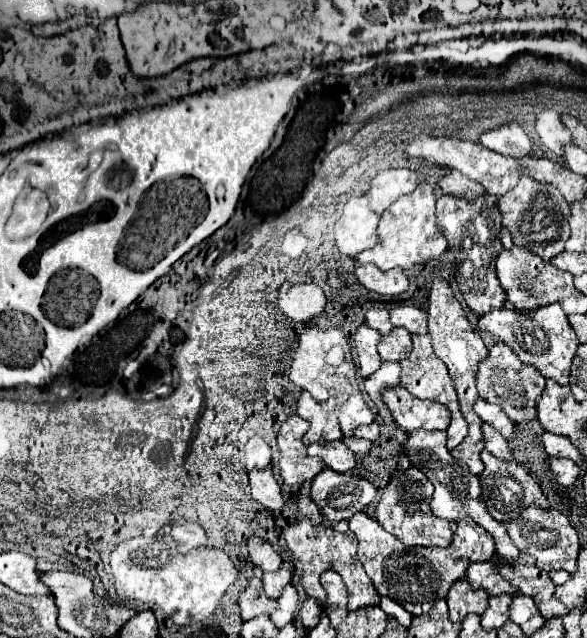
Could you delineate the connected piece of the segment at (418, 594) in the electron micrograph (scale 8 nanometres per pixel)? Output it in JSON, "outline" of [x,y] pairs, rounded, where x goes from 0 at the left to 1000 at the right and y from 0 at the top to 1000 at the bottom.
{"outline":[[[606,804],[596,813],[596,832],[610,845],[610,876],[637,911],[641,926],[654,936],[681,942],[681,948],[688,948],[688,955],[702,964],[729,961],[743,939],[760,936],[763,923],[777,911],[790,908],[790,892],[797,892],[801,882],[838,879],[842,873],[842,845],[828,829],[821,829],[797,810],[777,817],[773,848],[760,861],[688,857],[671,839],[654,832],[651,823],[624,804]]]}

